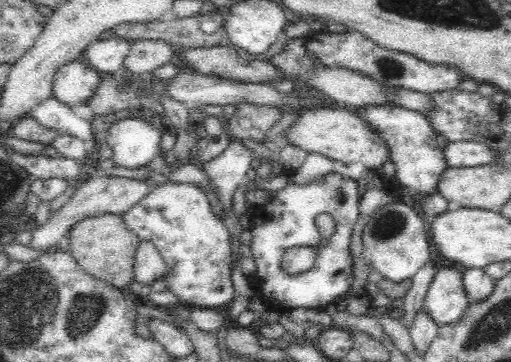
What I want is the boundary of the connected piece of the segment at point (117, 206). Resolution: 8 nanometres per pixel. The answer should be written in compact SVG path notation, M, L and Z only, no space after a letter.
M95 174L79 185L80 188L78 186L75 194L54 214L51 213L49 220L44 225L30 227L32 239L26 244L28 248L40 253L49 252L57 246L62 237L67 236L69 228L76 222L104 213L122 216L124 212L140 202L142 198L146 198L148 192L153 190L153 185L146 181L113 176L98 177Z

